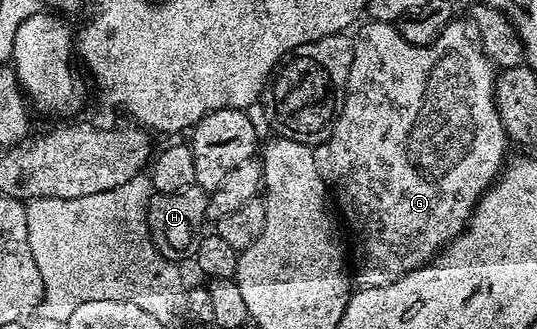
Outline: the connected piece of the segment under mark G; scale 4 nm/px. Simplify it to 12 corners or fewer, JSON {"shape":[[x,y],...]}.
{"shape":[[367,20],[314,149],[357,280],[419,269],[507,160],[495,66]]}

